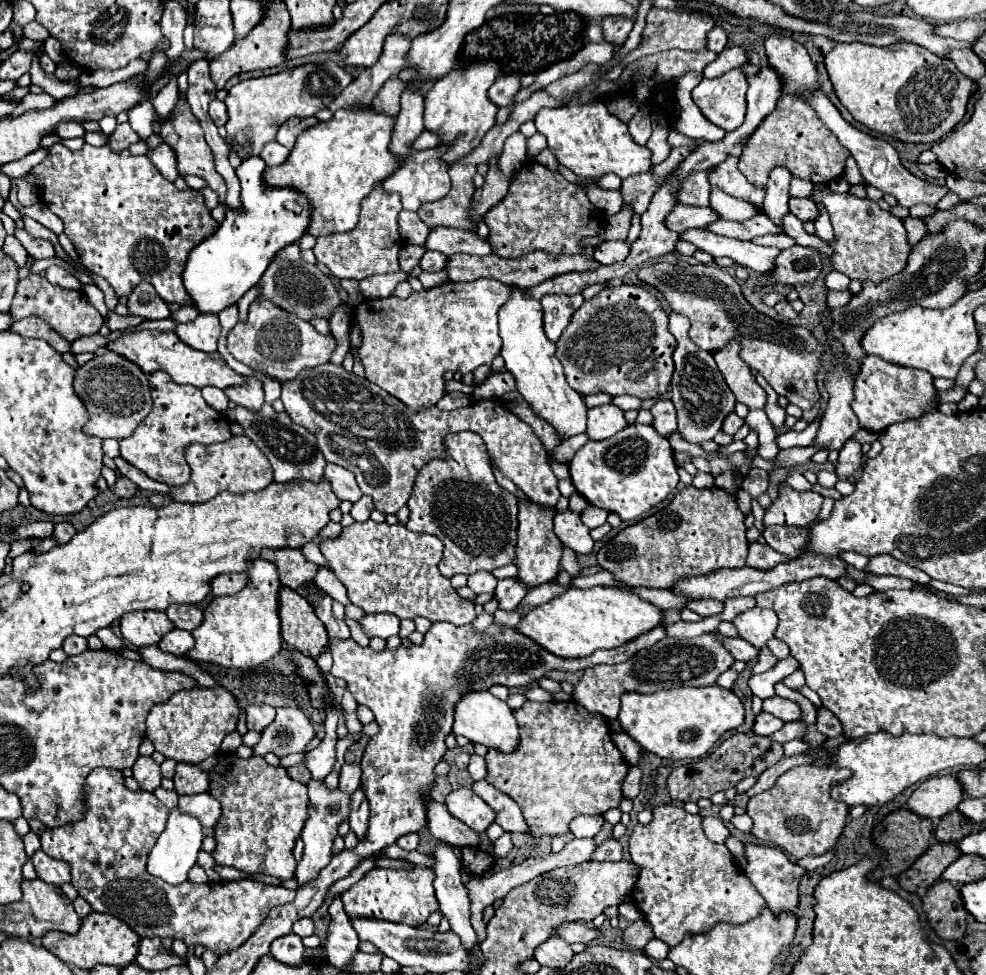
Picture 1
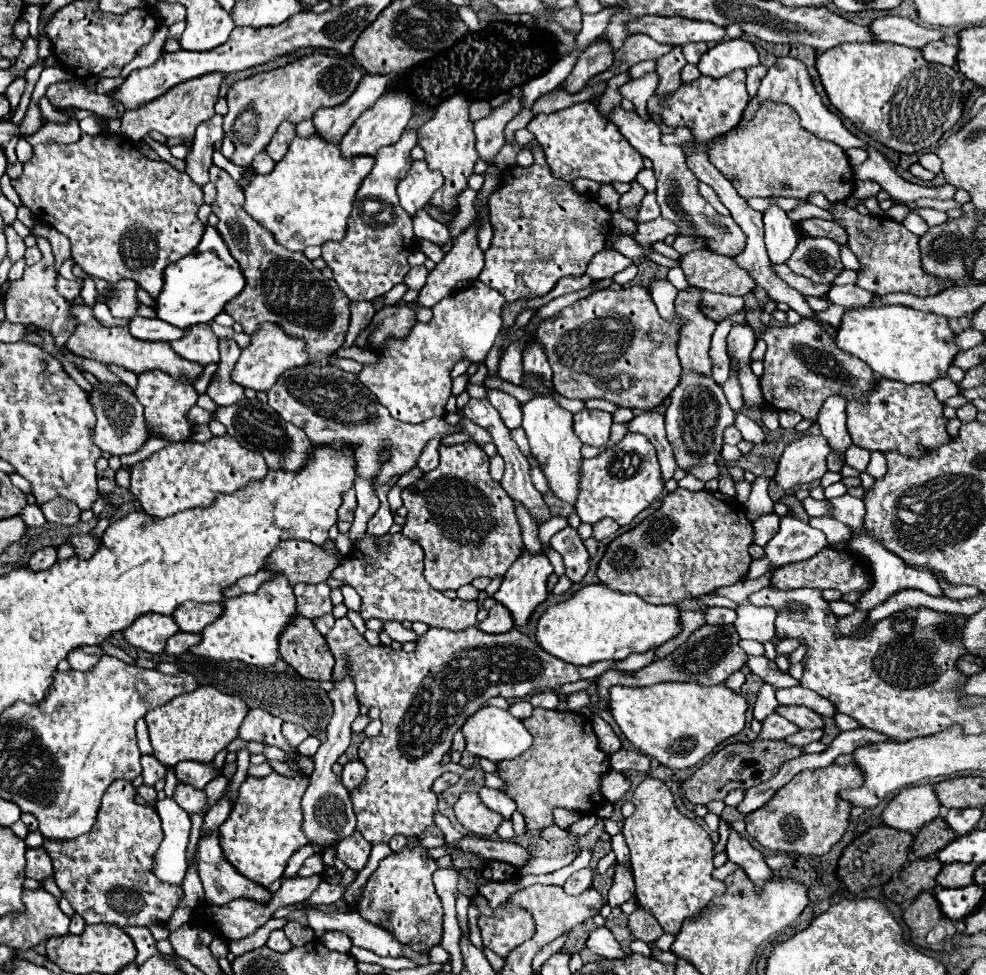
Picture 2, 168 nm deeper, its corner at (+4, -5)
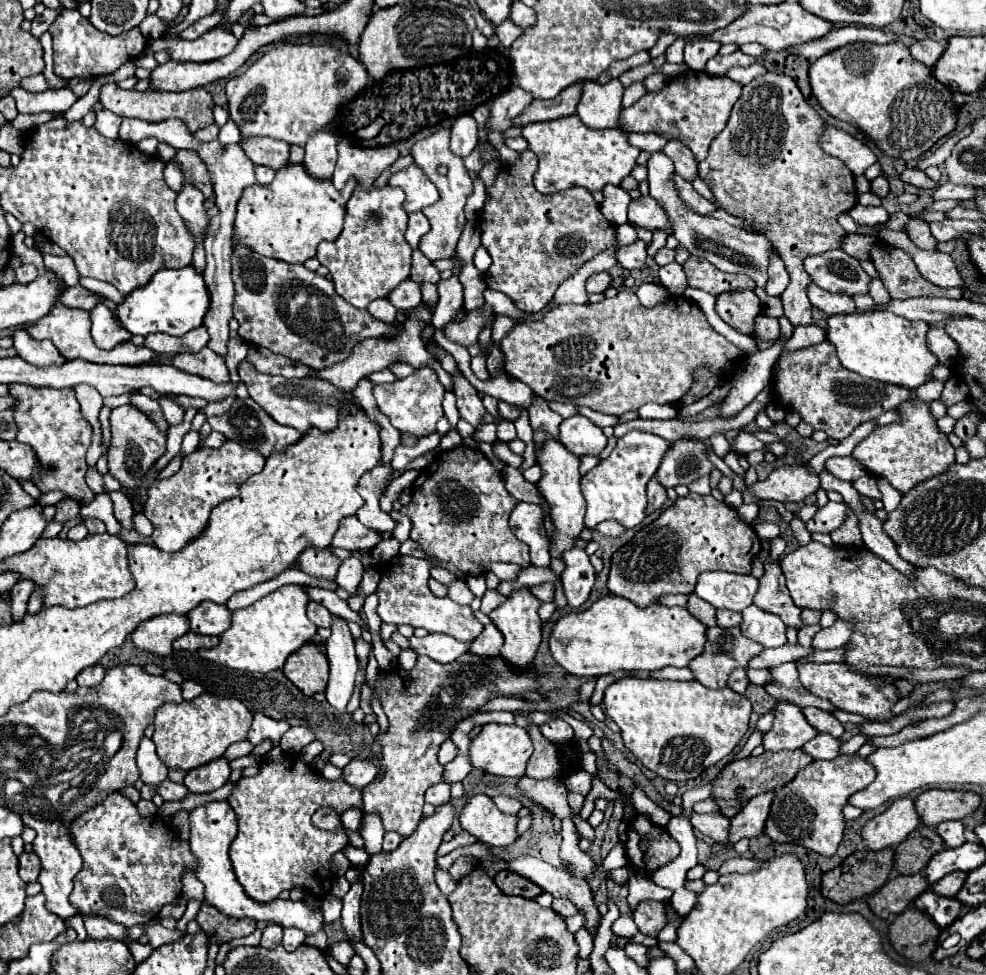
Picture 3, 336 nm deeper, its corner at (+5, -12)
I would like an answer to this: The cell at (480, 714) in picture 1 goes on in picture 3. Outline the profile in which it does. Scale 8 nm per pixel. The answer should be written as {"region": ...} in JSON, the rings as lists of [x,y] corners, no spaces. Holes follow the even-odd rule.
{"region":[[[485,724],[481,726],[481,732],[471,740],[469,744],[469,762],[471,766],[497,774],[497,776],[509,776],[509,778],[519,778],[525,774],[527,762],[533,754],[533,744],[525,728],[521,726],[507,726],[507,724]]]}

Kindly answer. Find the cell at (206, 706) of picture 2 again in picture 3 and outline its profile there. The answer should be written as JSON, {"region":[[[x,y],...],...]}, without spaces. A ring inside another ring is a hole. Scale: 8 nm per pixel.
{"region":[[[201,694],[193,700],[183,700],[181,704],[165,704],[157,708],[153,726],[155,732],[151,740],[157,746],[161,762],[167,768],[191,770],[221,758],[229,744],[245,740],[247,730],[251,726],[251,712],[241,700]]]}

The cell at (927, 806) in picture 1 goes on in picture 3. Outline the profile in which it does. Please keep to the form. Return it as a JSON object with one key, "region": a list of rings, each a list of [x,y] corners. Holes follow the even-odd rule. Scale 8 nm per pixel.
{"region":[[[897,798],[883,814],[869,820],[863,828],[867,848],[883,850],[897,848],[913,830],[921,828],[921,816],[915,810],[913,798]]]}

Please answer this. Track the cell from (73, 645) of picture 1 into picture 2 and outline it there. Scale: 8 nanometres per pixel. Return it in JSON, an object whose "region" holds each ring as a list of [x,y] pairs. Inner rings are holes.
{"region":[[[86,647],[86,649],[74,649],[74,653],[70,653],[68,663],[72,665],[72,669],[76,671],[90,671],[92,667],[96,667],[96,663],[100,661],[100,657],[104,655],[102,647]]]}

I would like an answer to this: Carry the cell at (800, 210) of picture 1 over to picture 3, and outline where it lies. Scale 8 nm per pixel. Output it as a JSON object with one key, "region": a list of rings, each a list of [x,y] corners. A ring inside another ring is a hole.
{"region":[[[845,234],[841,238],[841,250],[857,260],[869,260],[871,246],[877,244],[875,236],[861,236],[861,234]]]}

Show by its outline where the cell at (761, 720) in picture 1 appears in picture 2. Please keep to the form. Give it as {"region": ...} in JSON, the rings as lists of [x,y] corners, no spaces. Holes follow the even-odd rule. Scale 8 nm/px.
{"region":[[[772,713],[764,719],[762,723],[762,731],[760,731],[760,737],[762,739],[786,739],[788,735],[794,735],[798,733],[800,727],[794,725],[792,721],[784,719],[782,715],[778,713]]]}

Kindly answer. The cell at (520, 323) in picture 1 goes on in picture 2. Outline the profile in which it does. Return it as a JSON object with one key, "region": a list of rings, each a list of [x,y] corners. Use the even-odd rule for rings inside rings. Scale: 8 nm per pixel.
{"region":[[[524,377],[522,387],[528,387],[532,391],[536,391],[536,397],[530,399],[526,405],[522,405],[522,429],[528,435],[530,441],[530,451],[536,457],[550,493],[556,495],[562,501],[568,501],[570,505],[576,503],[578,497],[578,483],[580,483],[580,465],[582,465],[582,441],[574,435],[572,429],[572,413],[562,409],[550,395],[548,395],[548,385],[542,383],[536,377]]]}

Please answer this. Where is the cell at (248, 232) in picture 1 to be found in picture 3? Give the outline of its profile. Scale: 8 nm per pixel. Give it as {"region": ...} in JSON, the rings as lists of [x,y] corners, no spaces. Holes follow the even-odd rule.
{"region":[[[189,264],[181,270],[159,270],[147,286],[137,288],[127,296],[123,304],[117,306],[115,316],[131,334],[147,336],[151,332],[165,332],[171,336],[183,336],[199,326],[203,326],[205,314],[211,308],[209,292],[203,274]]]}

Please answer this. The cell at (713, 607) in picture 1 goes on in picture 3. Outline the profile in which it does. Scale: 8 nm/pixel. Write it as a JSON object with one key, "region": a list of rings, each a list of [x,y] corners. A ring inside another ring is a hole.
{"region":[[[717,610],[717,626],[721,628],[733,628],[741,624],[741,614],[739,612],[731,612],[731,610]]]}

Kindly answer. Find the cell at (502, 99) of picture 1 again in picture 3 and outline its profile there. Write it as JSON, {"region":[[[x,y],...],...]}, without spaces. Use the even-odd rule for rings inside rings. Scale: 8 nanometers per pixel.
{"region":[[[471,114],[459,116],[451,126],[451,150],[457,156],[469,156],[477,146],[477,122]]]}

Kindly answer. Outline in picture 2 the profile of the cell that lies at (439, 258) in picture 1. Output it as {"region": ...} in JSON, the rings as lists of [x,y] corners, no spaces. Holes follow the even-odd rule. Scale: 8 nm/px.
{"region":[[[422,265],[422,267],[412,267],[410,273],[406,273],[406,277],[404,277],[404,285],[406,285],[408,289],[420,291],[422,285],[426,283],[426,275],[428,275],[428,271],[426,271],[424,265]]]}

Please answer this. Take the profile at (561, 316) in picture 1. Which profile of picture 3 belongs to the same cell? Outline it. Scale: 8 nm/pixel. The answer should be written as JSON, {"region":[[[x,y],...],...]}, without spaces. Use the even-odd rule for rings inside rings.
{"region":[[[533,396],[533,402],[529,406],[529,418],[531,418],[531,426],[533,428],[545,428],[551,436],[559,436],[559,424],[563,422],[563,418],[559,414],[555,414],[549,408],[549,402],[543,400],[541,396]]]}

